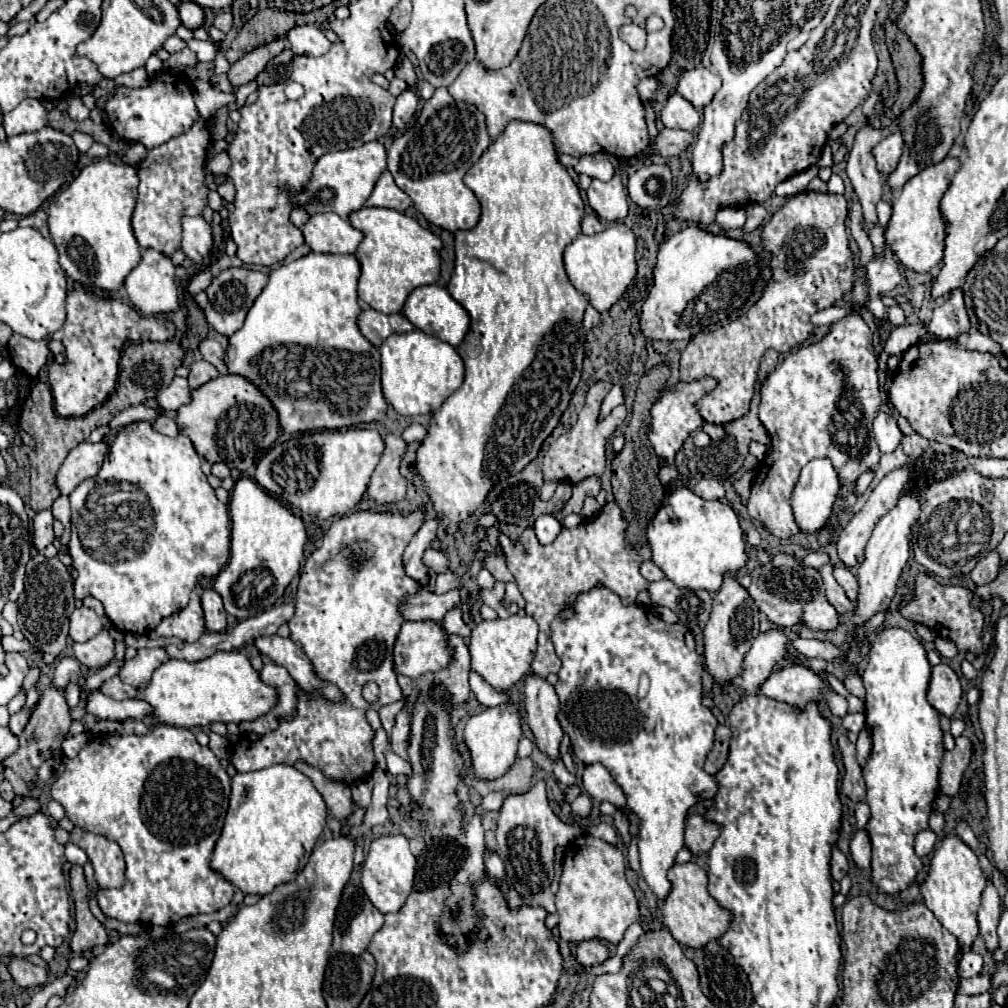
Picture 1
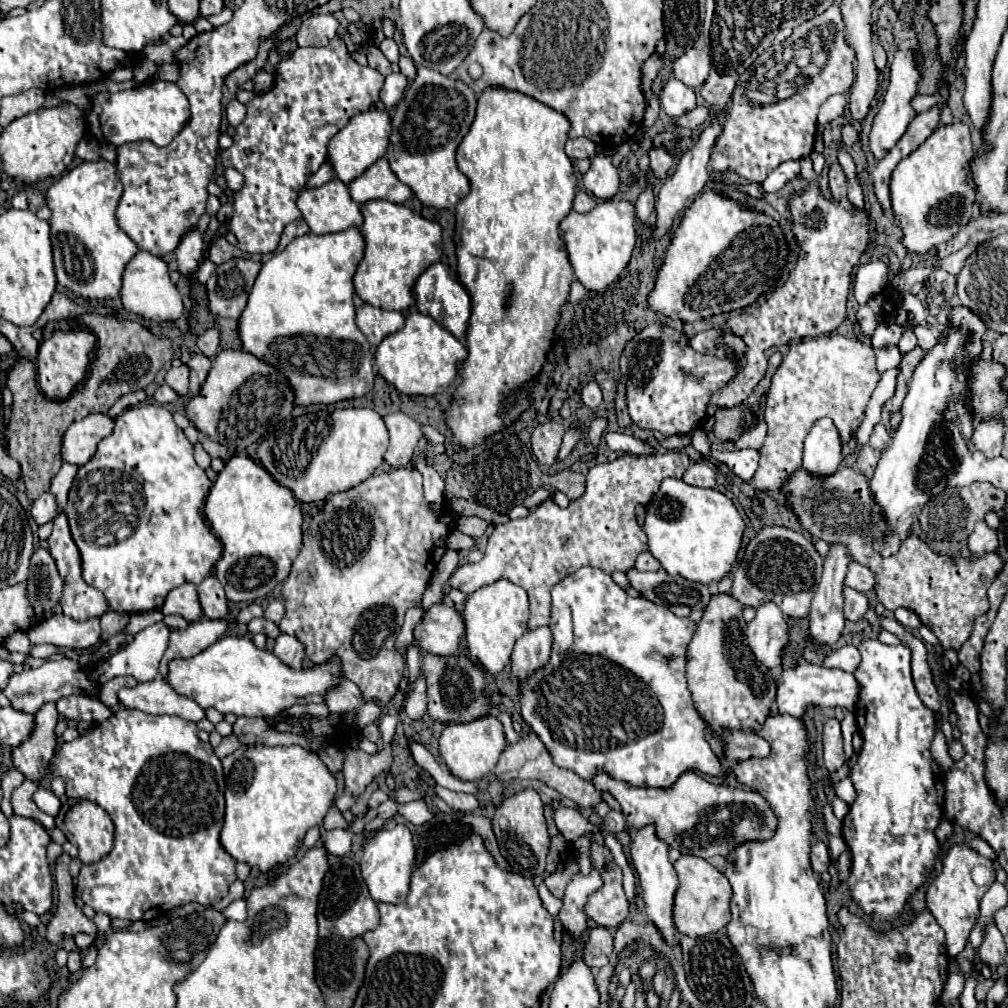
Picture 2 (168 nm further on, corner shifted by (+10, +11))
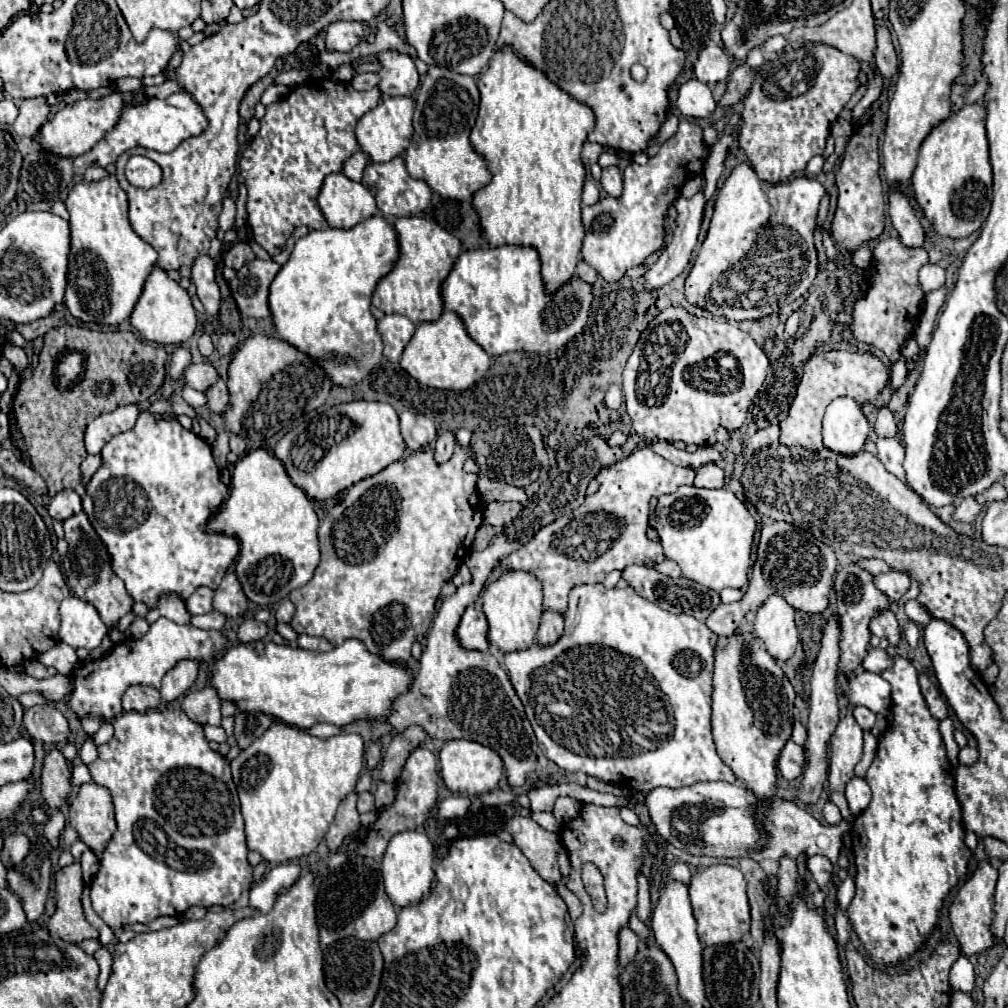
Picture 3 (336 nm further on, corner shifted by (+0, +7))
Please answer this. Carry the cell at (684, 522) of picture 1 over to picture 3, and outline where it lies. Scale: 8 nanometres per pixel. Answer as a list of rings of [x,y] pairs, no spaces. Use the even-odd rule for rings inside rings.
[[[680,487],[678,491],[660,497],[654,513],[658,517],[656,529],[660,533],[664,555],[680,565],[684,577],[718,593],[726,587],[748,587],[756,521],[732,491]]]

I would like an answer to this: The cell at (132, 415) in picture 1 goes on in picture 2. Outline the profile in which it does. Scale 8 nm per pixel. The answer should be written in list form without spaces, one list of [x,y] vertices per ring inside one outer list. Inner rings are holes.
[[[162,385],[162,387],[158,387],[158,389],[154,391],[152,399],[154,399],[156,403],[162,403],[162,405],[166,405],[166,403],[178,401],[178,399],[180,399],[180,395],[178,395],[178,393],[174,393],[174,391],[172,391],[168,385]]]

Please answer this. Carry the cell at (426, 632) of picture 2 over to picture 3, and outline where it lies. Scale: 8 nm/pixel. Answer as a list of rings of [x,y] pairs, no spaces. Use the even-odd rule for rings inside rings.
[[[468,607],[458,625],[458,639],[466,649],[488,651],[488,621],[480,607]]]

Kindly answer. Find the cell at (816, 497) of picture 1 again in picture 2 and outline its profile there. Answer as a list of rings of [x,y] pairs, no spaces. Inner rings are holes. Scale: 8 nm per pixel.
[[[830,419],[816,421],[804,441],[802,469],[814,477],[828,477],[830,473],[836,473],[840,461],[842,445],[834,423]]]

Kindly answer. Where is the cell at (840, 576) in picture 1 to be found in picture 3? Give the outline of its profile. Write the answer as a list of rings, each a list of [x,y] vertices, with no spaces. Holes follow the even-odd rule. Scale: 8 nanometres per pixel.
[[[884,573],[884,575],[876,575],[874,583],[880,591],[884,591],[892,601],[898,601],[908,589],[910,589],[910,577],[908,573]]]

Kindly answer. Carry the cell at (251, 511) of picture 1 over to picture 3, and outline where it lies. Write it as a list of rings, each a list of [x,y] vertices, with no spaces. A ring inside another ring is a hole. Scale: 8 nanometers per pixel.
[[[266,449],[250,451],[236,461],[234,473],[232,473],[230,495],[222,503],[218,513],[210,519],[208,531],[226,533],[240,541],[240,557],[236,563],[236,575],[244,587],[246,597],[252,603],[262,605],[262,607],[266,605],[272,607],[280,603],[282,599],[286,599],[290,591],[306,585],[312,579],[314,569],[320,563],[320,549],[318,549],[318,535],[316,535],[318,515],[312,503],[308,501],[308,497],[302,493],[302,489],[298,489],[290,481],[288,473],[284,471],[282,461],[278,461]]]

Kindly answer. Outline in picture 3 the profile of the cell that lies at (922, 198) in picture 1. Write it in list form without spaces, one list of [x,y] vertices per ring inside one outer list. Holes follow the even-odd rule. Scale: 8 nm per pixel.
[[[964,105],[940,125],[932,127],[918,151],[912,191],[936,233],[960,239],[982,227],[992,203],[992,165],[988,157],[984,105]]]

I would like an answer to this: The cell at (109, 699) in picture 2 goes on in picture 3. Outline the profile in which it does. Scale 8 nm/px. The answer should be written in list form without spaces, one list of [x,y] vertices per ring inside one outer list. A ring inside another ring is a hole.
[[[132,685],[124,697],[122,697],[122,705],[124,711],[148,711],[155,709],[161,704],[160,693],[154,687],[146,687],[146,685]]]

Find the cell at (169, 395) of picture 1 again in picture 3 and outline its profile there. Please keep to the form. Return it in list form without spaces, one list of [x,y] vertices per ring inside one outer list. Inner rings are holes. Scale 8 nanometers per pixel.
[[[192,363],[186,371],[184,371],[184,379],[186,379],[186,385],[190,385],[192,389],[198,389],[198,391],[206,391],[208,387],[212,387],[216,381],[218,381],[220,373],[216,371],[216,367],[212,363]]]

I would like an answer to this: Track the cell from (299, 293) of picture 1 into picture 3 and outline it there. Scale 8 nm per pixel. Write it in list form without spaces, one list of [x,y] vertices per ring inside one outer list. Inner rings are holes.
[[[372,215],[352,229],[310,231],[296,241],[288,263],[270,285],[276,335],[320,361],[336,385],[366,377],[382,361],[382,337],[370,313],[372,293],[400,257],[398,235],[384,215]]]

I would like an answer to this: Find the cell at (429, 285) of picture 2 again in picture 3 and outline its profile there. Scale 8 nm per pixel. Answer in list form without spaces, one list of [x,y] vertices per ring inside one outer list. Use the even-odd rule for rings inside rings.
[[[500,245],[460,253],[452,273],[442,285],[442,299],[446,309],[456,311],[462,317],[468,335],[488,355],[510,351],[548,355],[564,347],[584,329],[594,295],[592,285],[576,275],[554,295],[546,293],[536,249]]]

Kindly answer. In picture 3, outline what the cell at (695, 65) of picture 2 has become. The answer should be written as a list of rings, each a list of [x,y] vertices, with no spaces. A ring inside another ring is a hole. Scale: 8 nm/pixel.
[[[708,43],[700,51],[700,57],[694,65],[694,73],[696,73],[696,79],[700,79],[702,83],[714,85],[730,75],[730,67],[732,67],[732,61],[724,53],[724,49],[716,43]]]

